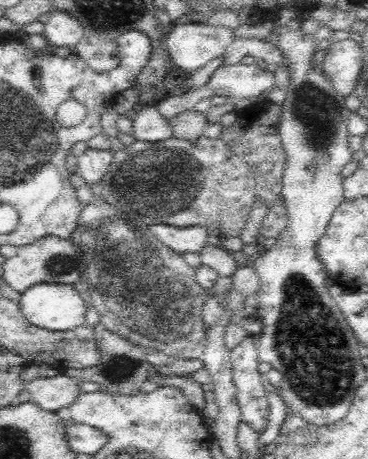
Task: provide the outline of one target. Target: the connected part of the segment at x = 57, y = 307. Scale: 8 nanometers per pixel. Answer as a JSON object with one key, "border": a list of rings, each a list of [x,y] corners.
{"border":[[[44,282],[27,289],[18,301],[22,317],[30,324],[48,331],[70,331],[86,323],[86,304],[70,284]]]}

